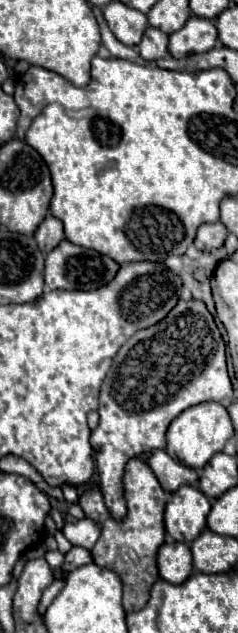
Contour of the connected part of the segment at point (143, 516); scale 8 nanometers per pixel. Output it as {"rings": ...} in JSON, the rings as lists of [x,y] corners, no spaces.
{"rings":[[[131,458],[125,466],[123,474],[123,496],[127,502],[127,516],[123,520],[115,520],[103,500],[101,488],[91,488],[83,492],[79,498],[79,506],[83,508],[87,518],[101,522],[101,538],[93,546],[93,562],[97,566],[109,568],[119,574],[123,582],[123,608],[125,612],[141,610],[149,600],[149,588],[157,580],[157,550],[165,542],[165,526],[163,526],[163,510],[167,504],[167,496],[157,482],[155,474],[141,458]]]}

